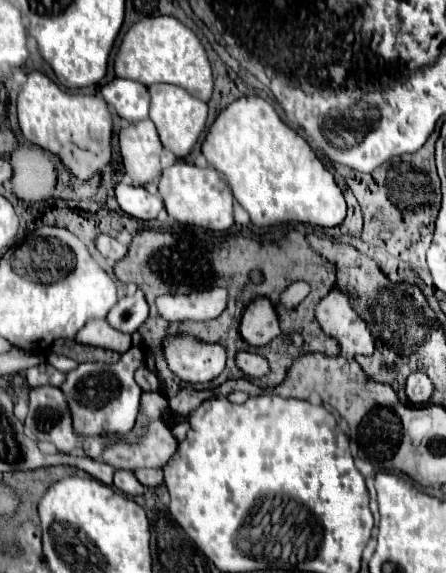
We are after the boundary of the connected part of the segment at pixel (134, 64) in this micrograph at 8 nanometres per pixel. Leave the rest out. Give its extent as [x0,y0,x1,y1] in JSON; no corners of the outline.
[114,16,214,102]

